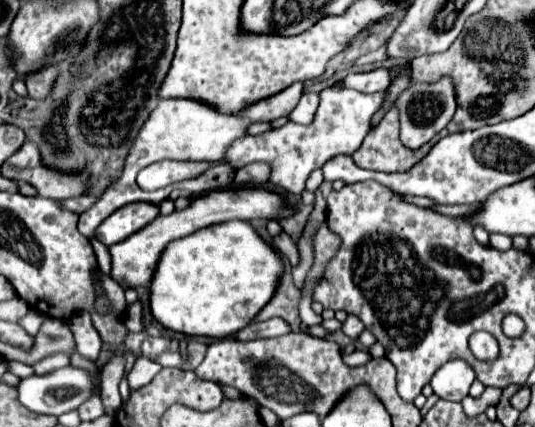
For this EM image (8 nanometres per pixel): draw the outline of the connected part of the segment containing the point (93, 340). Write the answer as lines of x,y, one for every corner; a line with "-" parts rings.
89,311
75,313
70,318
69,327
73,333
77,351
83,357
89,357
89,359
95,361
99,357
99,351
101,351
103,341
99,337
97,329
93,327
93,321
91,321

